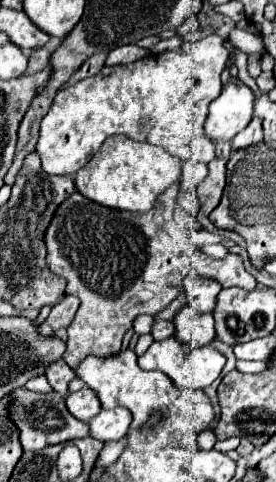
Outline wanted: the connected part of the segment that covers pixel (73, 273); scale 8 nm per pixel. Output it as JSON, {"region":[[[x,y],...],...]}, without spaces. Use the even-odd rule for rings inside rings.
{"region":[[[182,180],[170,186],[170,190],[164,190],[158,198],[160,202],[160,214],[156,210],[158,204],[154,204],[152,210],[148,212],[126,212],[126,210],[114,210],[108,206],[98,206],[96,202],[90,202],[86,196],[80,192],[74,192],[70,198],[66,198],[52,222],[48,224],[48,230],[44,234],[44,244],[46,244],[46,262],[50,270],[58,276],[66,278],[66,292],[76,294],[80,298],[80,308],[72,324],[68,326],[68,342],[66,342],[66,354],[64,360],[68,362],[70,368],[76,368],[82,358],[96,354],[96,356],[114,356],[120,352],[122,338],[124,334],[132,328],[132,322],[138,314],[158,314],[166,306],[170,306],[182,292],[182,282],[184,278],[200,266],[200,276],[204,278],[214,278],[218,280],[224,288],[230,286],[240,286],[246,290],[256,288],[256,280],[252,274],[246,272],[242,256],[238,254],[228,254],[226,258],[210,258],[200,252],[190,240],[188,232],[182,230],[174,218],[174,202],[180,192]]]}

